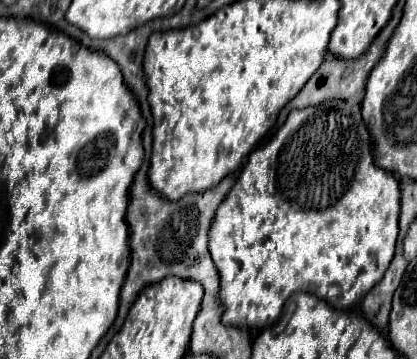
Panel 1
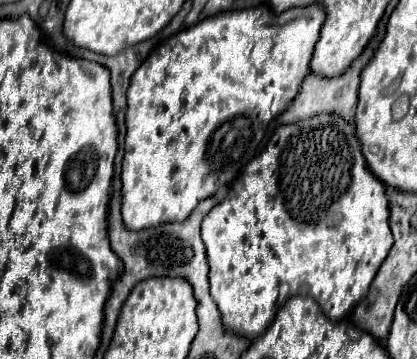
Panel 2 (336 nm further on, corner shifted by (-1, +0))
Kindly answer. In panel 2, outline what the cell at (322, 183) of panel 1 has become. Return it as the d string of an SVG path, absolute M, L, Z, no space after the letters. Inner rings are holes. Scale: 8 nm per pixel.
M320 113L316 117L278 127L274 131L274 135L270 137L266 149L258 157L254 157L244 167L242 175L230 185L228 197L222 203L218 203L202 221L202 241L204 241L206 253L210 257L210 295L212 295L214 303L218 305L224 327L236 335L258 337L268 329L268 325L272 325L278 309L292 295L312 297L320 305L320 309L324 309L324 315L330 321L340 321L354 309L354 305L360 303L360 299L366 297L372 279L376 277L380 265L384 263L384 257L388 255L388 249L392 247L394 239L390 233L388 219L390 219L390 213L388 213L388 199L386 199L384 183L376 181L376 177L372 177L372 171L366 167L366 161L360 153L360 141L358 141L358 137L354 133L354 125L350 121L346 121L344 117L334 115L334 113Z

